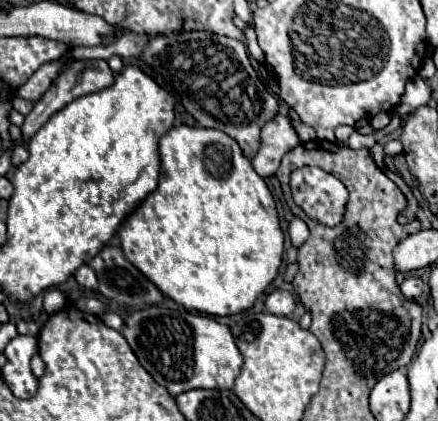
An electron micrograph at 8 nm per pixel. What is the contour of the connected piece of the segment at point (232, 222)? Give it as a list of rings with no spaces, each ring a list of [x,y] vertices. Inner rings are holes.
[[[187,124],[173,126],[159,140],[159,154],[161,154],[159,186],[123,220],[123,224],[119,228],[119,238],[123,238],[123,246],[121,248],[125,252],[125,258],[133,266],[137,266],[149,280],[153,280],[153,284],[157,284],[157,288],[161,288],[161,292],[167,298],[175,300],[177,304],[185,306],[187,310],[195,310],[195,312],[211,314],[211,316],[229,316],[229,314],[237,314],[237,312],[243,312],[243,310],[251,308],[255,304],[257,296],[263,294],[265,288],[277,276],[279,266],[281,266],[281,258],[283,258],[283,232],[279,228],[275,200],[273,200],[265,180],[253,170],[251,160],[247,160],[243,156],[239,144],[231,136],[221,132],[221,130],[211,130],[211,128],[201,128],[201,126],[187,126]]]

